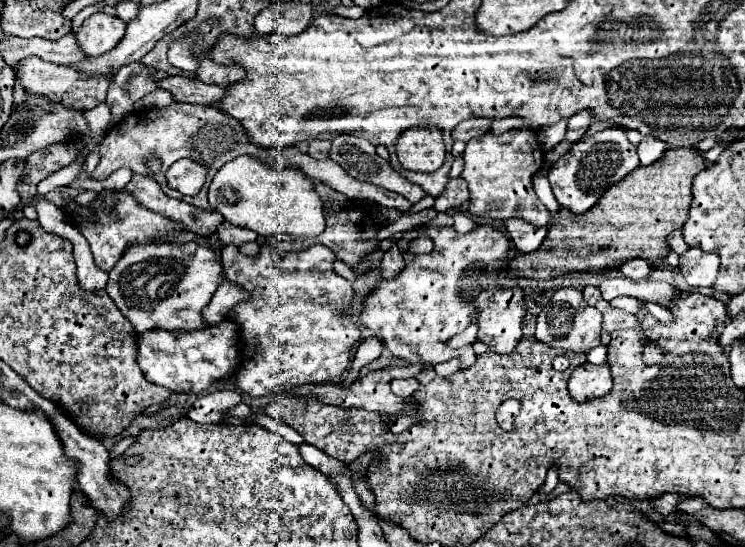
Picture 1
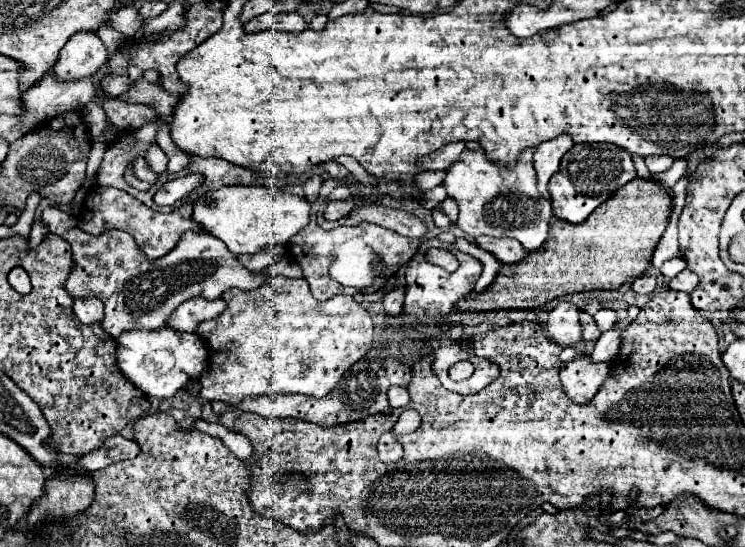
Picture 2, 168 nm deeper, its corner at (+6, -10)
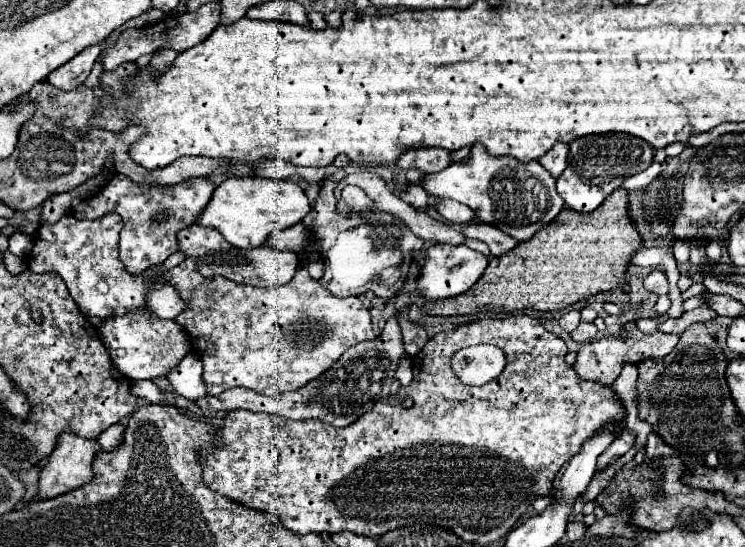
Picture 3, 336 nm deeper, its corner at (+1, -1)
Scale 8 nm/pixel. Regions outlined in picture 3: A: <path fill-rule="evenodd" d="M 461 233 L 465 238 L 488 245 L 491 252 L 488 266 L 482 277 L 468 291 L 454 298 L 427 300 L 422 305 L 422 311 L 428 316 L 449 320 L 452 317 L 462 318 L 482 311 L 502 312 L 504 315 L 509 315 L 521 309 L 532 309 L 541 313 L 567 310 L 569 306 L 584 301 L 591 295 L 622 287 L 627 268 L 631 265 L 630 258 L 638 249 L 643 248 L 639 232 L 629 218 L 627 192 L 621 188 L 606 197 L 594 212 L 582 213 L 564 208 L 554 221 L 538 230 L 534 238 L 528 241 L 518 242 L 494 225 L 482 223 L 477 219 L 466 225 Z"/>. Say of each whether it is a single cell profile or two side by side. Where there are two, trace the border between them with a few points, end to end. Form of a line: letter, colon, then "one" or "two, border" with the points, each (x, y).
A: two, border (518, 244), (506, 252), (497, 256), (491, 256)

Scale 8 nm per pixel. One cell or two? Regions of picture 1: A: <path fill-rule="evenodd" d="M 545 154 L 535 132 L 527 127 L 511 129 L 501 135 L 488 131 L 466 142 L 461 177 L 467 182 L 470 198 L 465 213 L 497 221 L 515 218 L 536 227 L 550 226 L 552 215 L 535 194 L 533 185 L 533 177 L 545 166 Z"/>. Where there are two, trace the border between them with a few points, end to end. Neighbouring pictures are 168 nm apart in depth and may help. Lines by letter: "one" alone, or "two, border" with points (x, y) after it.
A: one

